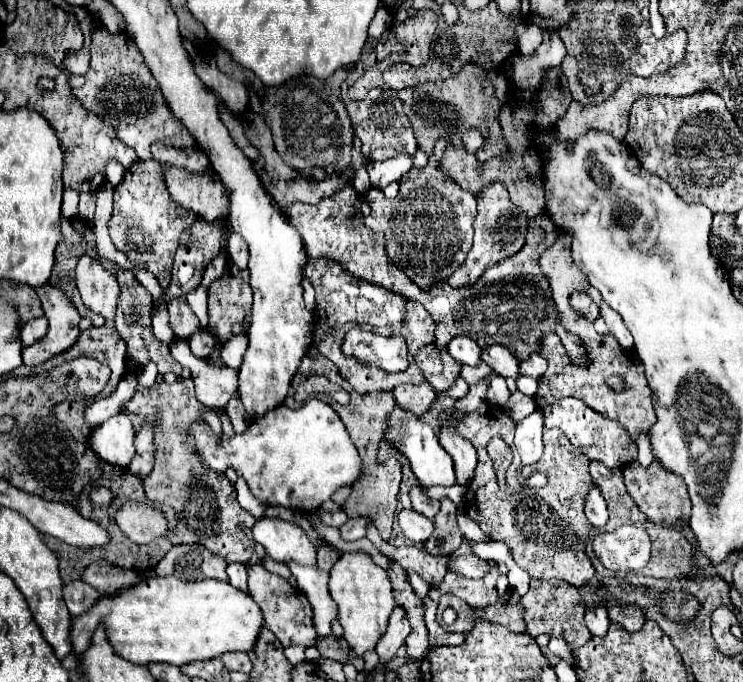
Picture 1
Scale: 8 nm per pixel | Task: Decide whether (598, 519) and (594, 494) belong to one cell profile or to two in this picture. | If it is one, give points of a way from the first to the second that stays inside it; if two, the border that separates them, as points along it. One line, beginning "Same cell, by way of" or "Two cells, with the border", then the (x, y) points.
Same cell, by way of (601, 517)

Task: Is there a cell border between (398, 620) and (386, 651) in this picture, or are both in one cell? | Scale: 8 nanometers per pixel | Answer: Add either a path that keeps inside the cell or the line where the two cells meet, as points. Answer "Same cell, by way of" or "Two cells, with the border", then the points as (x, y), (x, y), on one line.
Same cell, by way of (395, 636)

